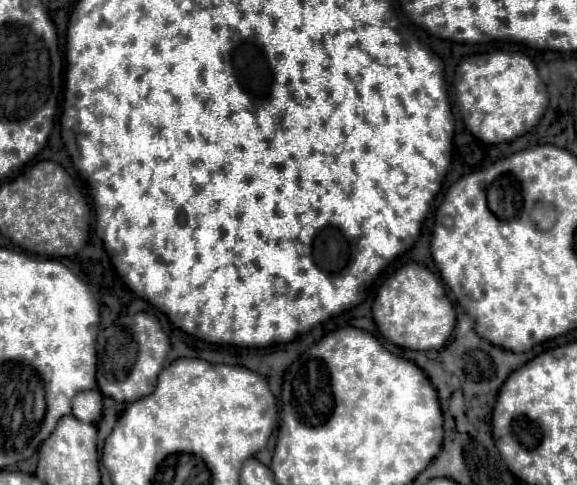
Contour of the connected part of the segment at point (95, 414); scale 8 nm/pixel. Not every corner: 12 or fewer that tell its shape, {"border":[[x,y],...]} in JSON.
{"border":[[84,390],[72,398],[72,414],[98,422],[102,394]]}

